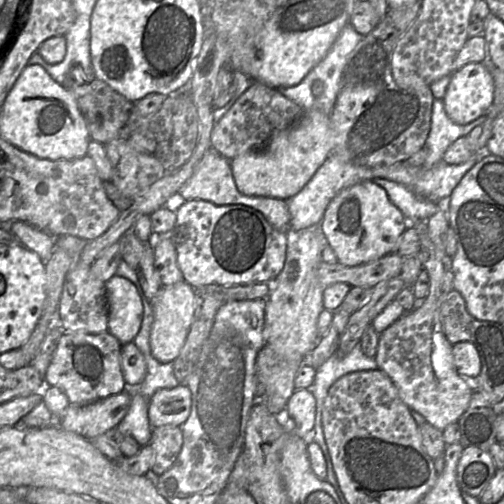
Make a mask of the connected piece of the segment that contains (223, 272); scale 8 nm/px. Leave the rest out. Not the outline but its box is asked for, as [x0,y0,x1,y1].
[171,200,287,289]

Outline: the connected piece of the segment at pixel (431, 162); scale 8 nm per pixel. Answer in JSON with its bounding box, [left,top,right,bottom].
[423,99,486,166]

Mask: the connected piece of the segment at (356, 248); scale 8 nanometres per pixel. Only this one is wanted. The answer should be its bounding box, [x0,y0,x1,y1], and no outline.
[321,181,409,266]

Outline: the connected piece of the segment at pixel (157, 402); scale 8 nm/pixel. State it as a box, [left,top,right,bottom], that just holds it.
[148,384,192,428]

